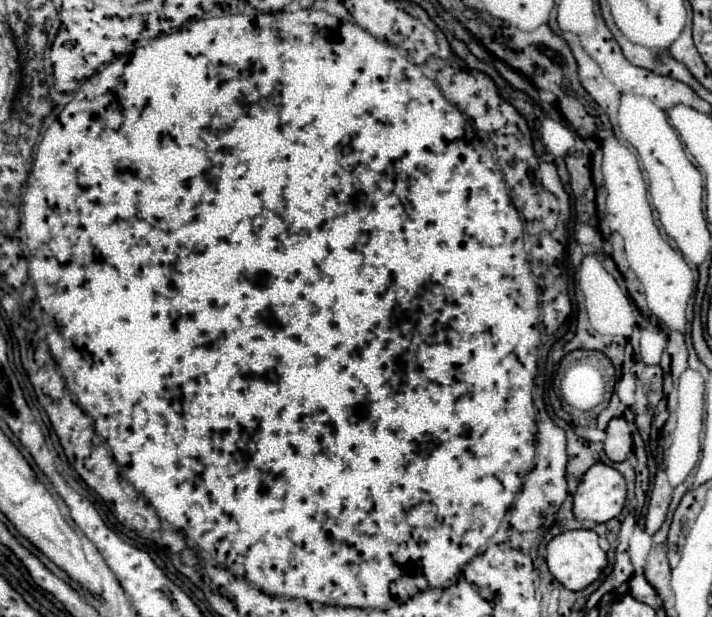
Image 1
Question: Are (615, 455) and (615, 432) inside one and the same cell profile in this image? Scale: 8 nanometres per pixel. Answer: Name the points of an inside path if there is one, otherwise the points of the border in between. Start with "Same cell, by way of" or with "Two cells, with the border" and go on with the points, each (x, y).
Same cell, by way of (617, 444)

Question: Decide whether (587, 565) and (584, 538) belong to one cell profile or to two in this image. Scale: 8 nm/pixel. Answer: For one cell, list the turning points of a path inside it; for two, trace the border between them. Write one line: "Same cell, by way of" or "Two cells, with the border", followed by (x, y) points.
Same cell, by way of (595, 559)

